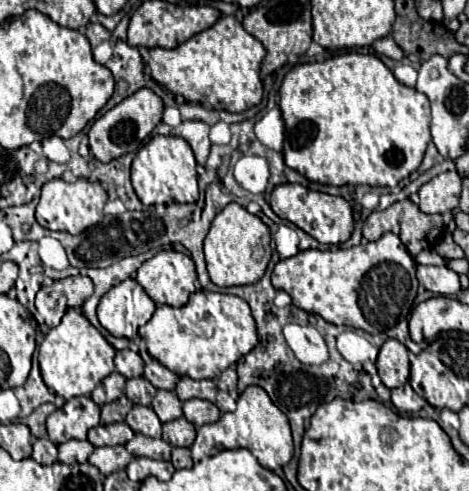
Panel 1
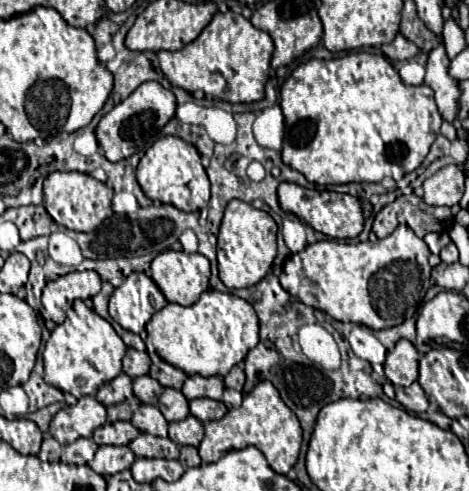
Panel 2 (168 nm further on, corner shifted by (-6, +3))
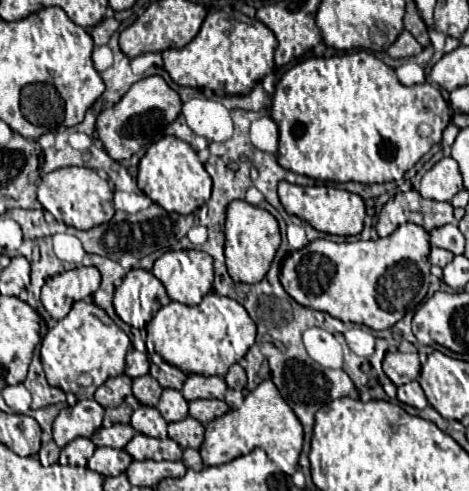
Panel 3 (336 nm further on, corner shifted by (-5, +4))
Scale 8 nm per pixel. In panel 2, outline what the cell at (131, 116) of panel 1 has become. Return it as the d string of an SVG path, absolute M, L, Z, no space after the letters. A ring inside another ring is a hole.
M158 82L140 84L126 100L116 104L98 122L96 136L98 136L100 148L104 150L104 156L110 162L120 162L120 160L132 156L132 152L146 150L160 138L162 128L168 124L168 120L174 116L174 112L176 112L176 98L170 90L166 90Z

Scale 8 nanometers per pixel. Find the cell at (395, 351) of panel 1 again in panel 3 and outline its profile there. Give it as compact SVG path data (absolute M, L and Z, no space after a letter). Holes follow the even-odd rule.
M387 353L383 359L383 371L395 385L405 385L419 377L419 355L417 353Z

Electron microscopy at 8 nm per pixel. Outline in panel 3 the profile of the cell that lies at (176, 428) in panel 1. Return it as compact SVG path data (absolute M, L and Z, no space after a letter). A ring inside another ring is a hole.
M185 417L183 421L169 423L169 437L177 441L183 449L185 447L199 449L203 443L203 435L205 435L205 427L193 417Z

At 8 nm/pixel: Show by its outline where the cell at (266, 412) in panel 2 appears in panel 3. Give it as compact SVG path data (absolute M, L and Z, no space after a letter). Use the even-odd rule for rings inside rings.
M263 381L255 391L245 397L241 409L229 411L227 415L213 419L207 425L205 441L201 445L201 459L203 465L223 465L239 455L249 453L251 449L263 449L267 457L287 475L297 471L299 453L303 447L303 427L297 415L287 407L285 399L279 395L279 389L271 381Z

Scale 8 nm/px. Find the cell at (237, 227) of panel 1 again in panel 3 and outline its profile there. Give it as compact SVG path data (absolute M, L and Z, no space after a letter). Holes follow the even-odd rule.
M231 201L225 221L225 265L235 283L259 283L271 267L281 235L275 217L247 201Z

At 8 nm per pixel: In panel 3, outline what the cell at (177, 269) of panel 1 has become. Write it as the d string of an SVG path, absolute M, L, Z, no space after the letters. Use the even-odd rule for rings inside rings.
M167 251L151 273L165 285L171 301L199 305L213 285L213 259L203 251Z

